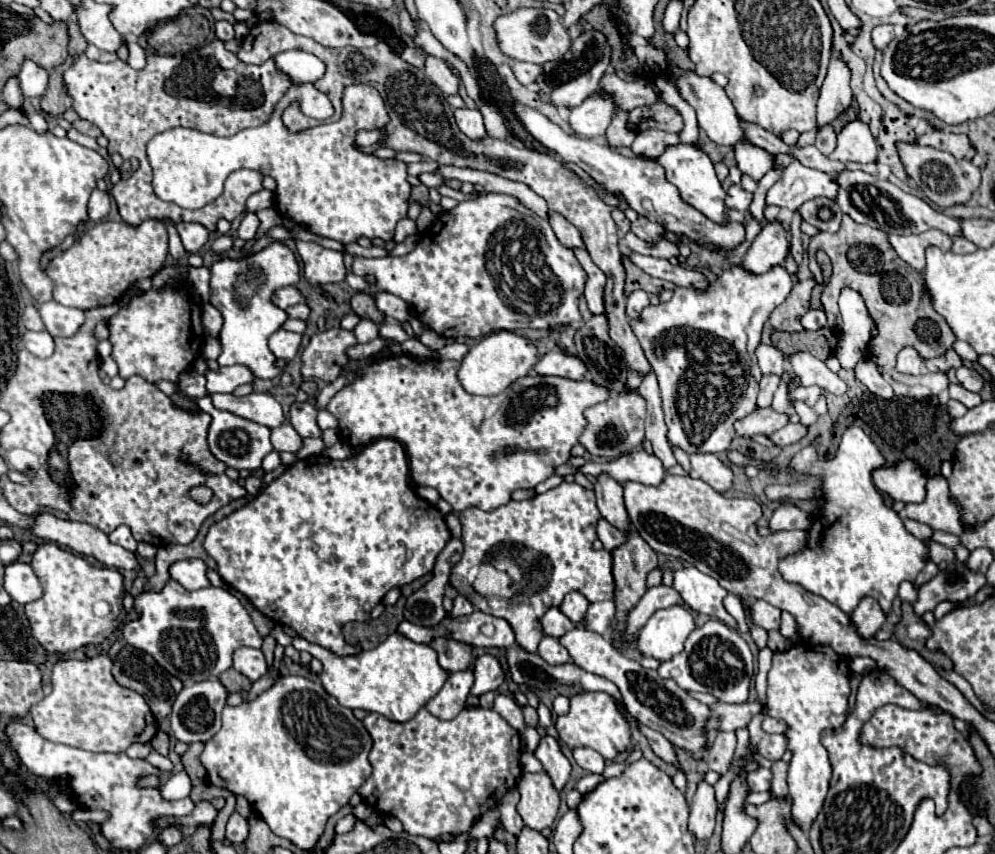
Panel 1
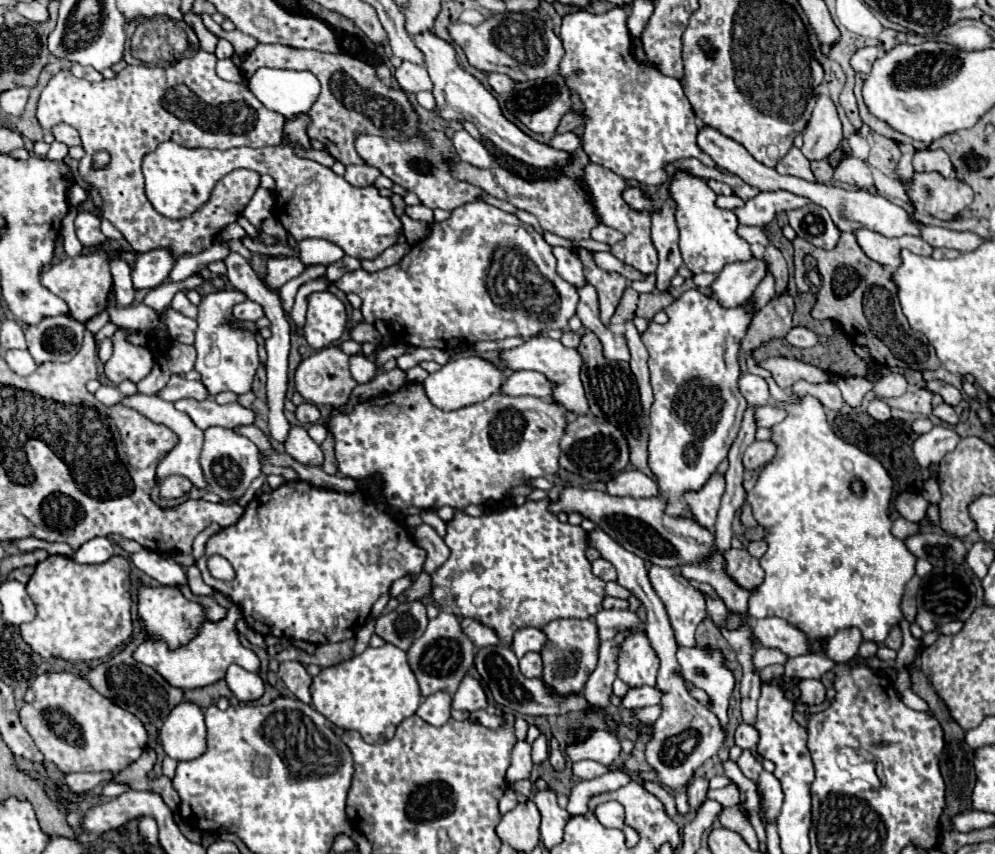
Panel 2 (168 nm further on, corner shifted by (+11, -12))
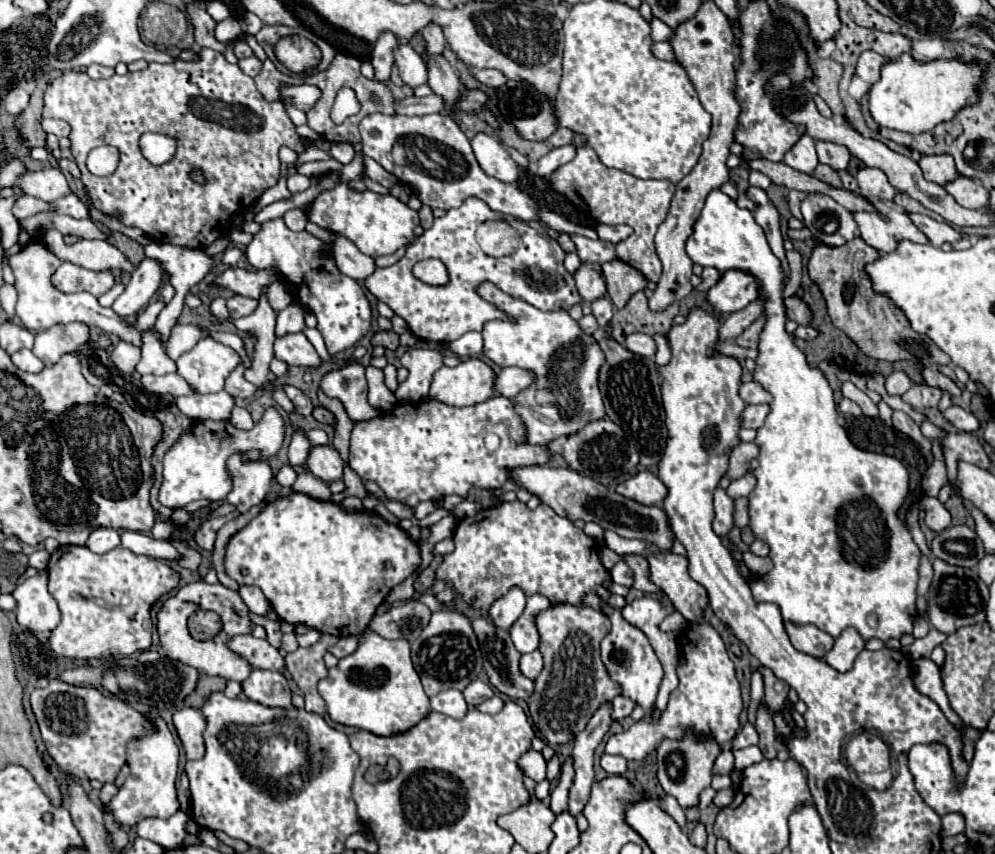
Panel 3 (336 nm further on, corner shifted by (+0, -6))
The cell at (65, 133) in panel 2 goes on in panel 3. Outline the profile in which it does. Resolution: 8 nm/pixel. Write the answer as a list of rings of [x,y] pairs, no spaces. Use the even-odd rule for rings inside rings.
[[[43,120],[41,126],[47,134],[55,134],[59,138],[71,134],[71,126],[67,126],[67,122],[63,122],[63,120]]]

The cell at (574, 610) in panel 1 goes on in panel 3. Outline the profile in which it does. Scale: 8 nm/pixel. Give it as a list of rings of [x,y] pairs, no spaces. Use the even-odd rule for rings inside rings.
[[[569,604],[551,606],[549,610],[541,612],[535,622],[537,622],[537,630],[541,636],[539,650],[543,654],[545,668],[543,668],[541,676],[535,680],[535,692],[529,698],[529,712],[531,712],[531,718],[537,726],[537,730],[545,736],[545,740],[549,744],[565,744],[567,740],[571,740],[575,736],[571,732],[579,732],[585,728],[587,720],[593,716],[593,712],[605,700],[611,700],[619,694],[619,686],[615,686],[615,682],[611,682],[607,668],[601,662],[601,654],[599,654],[599,644],[607,636],[607,630],[611,630],[611,622],[605,614],[601,614],[595,608],[575,608]]]

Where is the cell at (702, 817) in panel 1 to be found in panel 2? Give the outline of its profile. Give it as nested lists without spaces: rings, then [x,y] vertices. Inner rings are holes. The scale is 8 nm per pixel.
[[[696,778],[690,786],[688,786],[688,796],[690,796],[690,806],[694,810],[698,810],[702,806],[702,802],[706,800],[706,792],[708,792],[708,780],[706,778]]]

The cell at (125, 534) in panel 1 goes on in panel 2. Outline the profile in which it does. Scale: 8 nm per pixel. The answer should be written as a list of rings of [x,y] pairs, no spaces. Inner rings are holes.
[[[92,538],[88,542],[84,542],[76,552],[74,552],[74,560],[78,564],[100,564],[104,560],[108,560],[110,556],[114,556],[114,546],[108,538]]]

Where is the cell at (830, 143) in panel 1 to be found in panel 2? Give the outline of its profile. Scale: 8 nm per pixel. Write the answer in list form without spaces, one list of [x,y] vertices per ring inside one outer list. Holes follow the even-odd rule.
[[[818,160],[818,162],[812,162],[812,172],[816,176],[816,182],[820,184],[826,184],[832,180],[832,166],[828,164],[828,160]]]

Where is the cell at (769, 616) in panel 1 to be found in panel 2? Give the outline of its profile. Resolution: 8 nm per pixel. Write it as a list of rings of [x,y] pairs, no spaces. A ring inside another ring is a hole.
[[[780,618],[758,620],[752,632],[760,636],[760,644],[764,644],[766,648],[778,648],[790,658],[812,652],[810,638],[800,628],[788,624],[786,620],[780,620]]]

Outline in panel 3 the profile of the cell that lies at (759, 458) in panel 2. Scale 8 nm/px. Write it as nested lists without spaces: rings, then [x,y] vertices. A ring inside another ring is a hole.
[[[741,442],[739,446],[735,446],[731,450],[729,470],[727,470],[727,474],[731,476],[731,480],[741,478],[749,470],[751,460],[757,458],[757,456],[759,456],[759,446],[755,446],[755,442]]]

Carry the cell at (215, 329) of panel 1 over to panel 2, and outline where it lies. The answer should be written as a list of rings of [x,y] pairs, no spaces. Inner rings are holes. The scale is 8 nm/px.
[[[178,292],[172,299],[171,307],[184,316],[190,316],[190,318],[196,318],[196,314],[198,314],[198,308],[186,298],[186,292]]]

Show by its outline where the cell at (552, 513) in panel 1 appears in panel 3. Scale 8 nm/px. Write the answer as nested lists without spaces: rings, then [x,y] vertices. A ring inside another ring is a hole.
[[[499,502],[491,508],[477,512],[473,518],[461,518],[453,532],[455,550],[443,556],[443,564],[437,568],[437,580],[441,584],[449,584],[471,608],[479,612],[487,612],[489,606],[507,594],[511,586],[519,586],[525,594],[543,594],[549,598],[551,606],[571,604],[583,606],[583,598],[587,594],[599,594],[603,600],[609,600],[611,592],[605,588],[609,580],[609,570],[599,560],[599,548],[593,538],[589,538],[581,528],[577,528],[569,518],[561,518],[551,510],[551,506],[539,504],[539,508],[529,510],[525,502]]]

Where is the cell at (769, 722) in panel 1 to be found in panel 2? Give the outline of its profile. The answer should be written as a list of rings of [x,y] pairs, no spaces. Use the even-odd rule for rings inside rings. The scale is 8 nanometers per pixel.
[[[740,724],[736,728],[736,734],[734,734],[734,742],[736,746],[740,748],[756,748],[756,740],[758,740],[758,732],[754,726],[748,726],[748,724]]]

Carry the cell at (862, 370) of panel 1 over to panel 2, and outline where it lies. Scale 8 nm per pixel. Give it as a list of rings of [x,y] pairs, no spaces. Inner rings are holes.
[[[874,398],[874,400],[870,402],[868,414],[870,414],[874,420],[878,420],[878,422],[886,422],[886,420],[892,418],[892,416],[890,416],[890,406],[888,406],[884,400],[880,400],[880,398]]]

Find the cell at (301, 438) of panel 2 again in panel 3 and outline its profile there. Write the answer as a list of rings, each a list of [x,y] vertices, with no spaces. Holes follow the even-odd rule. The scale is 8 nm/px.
[[[311,446],[307,470],[325,482],[333,482],[343,474],[343,460],[333,446]]]

